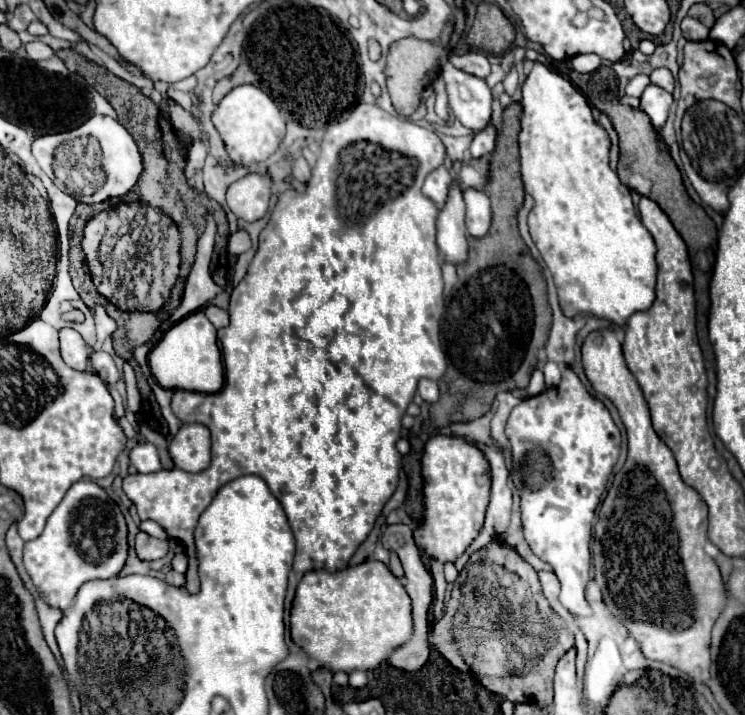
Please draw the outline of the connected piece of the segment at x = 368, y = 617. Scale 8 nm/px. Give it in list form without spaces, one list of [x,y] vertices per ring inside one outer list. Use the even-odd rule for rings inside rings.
[[[363,562],[359,566],[347,566],[337,572],[311,570],[305,572],[297,586],[297,594],[291,608],[291,640],[305,650],[309,658],[315,658],[321,666],[331,672],[353,670],[375,670],[383,660],[387,660],[393,650],[409,640],[413,634],[411,622],[411,600],[405,588],[397,582],[391,570],[383,562]]]

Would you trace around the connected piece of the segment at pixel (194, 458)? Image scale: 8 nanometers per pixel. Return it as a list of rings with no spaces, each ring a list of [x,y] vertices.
[[[183,424],[169,444],[169,454],[177,468],[201,472],[211,462],[211,434],[203,424]]]

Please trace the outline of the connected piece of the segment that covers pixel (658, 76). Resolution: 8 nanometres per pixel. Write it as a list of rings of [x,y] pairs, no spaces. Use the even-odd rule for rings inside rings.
[[[657,68],[653,74],[651,74],[651,82],[667,92],[673,92],[673,86],[675,86],[675,80],[671,76],[671,72],[667,68]]]

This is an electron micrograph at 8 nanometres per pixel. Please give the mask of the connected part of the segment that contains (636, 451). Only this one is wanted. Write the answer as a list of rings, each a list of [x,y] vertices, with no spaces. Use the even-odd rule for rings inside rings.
[[[599,330],[589,334],[581,348],[581,354],[583,370],[591,388],[597,394],[607,396],[615,404],[629,442],[627,462],[621,472],[617,472],[613,486],[601,504],[599,520],[595,526],[595,542],[591,546],[595,582],[603,592],[605,606],[625,624],[629,634],[639,642],[645,658],[659,660],[689,674],[697,682],[705,682],[707,668],[711,664],[711,628],[727,602],[727,592],[719,568],[715,560],[703,550],[707,542],[707,504],[691,486],[681,480],[671,450],[655,434],[649,418],[649,408],[645,404],[645,398],[641,396],[641,388],[635,376],[625,364],[621,344],[617,342],[615,332]]]

